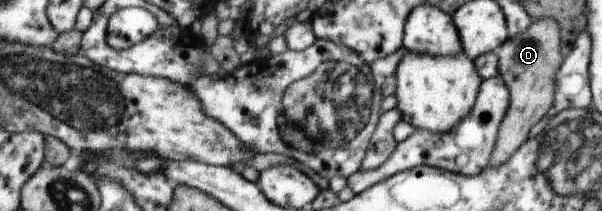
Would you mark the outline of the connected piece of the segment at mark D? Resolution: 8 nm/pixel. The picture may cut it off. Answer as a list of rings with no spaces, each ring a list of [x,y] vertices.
[[[551,17],[531,19],[525,31],[508,37],[495,51],[498,59],[498,76],[503,79],[509,91],[509,107],[499,123],[497,139],[489,156],[488,167],[497,167],[513,157],[519,146],[525,142],[529,128],[537,123],[554,103],[556,78],[562,66],[559,55],[559,26]]]

